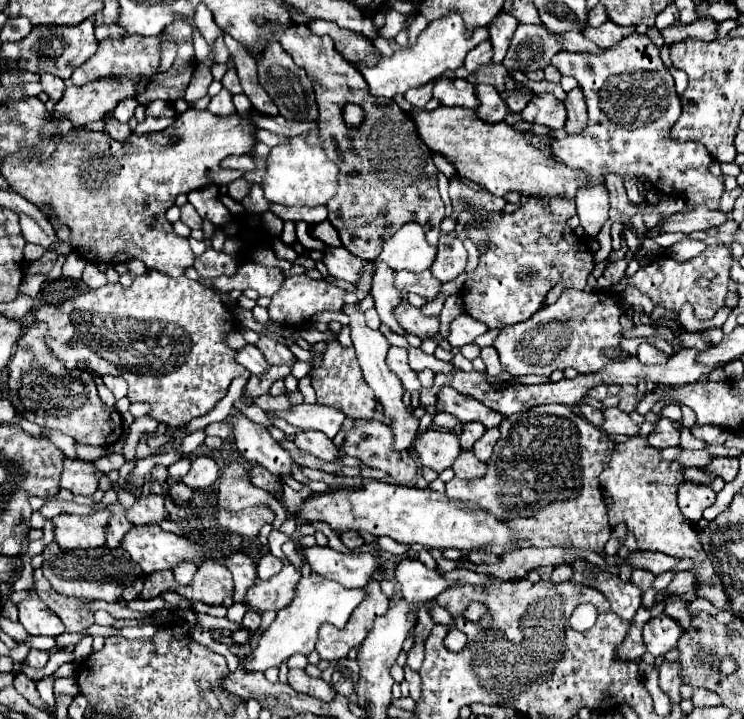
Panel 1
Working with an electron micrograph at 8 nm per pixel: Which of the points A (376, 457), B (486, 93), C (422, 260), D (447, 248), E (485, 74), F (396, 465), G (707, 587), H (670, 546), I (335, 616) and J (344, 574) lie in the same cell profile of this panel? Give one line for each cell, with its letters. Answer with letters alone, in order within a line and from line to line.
A F
B
C
D
E
G H
I
J

